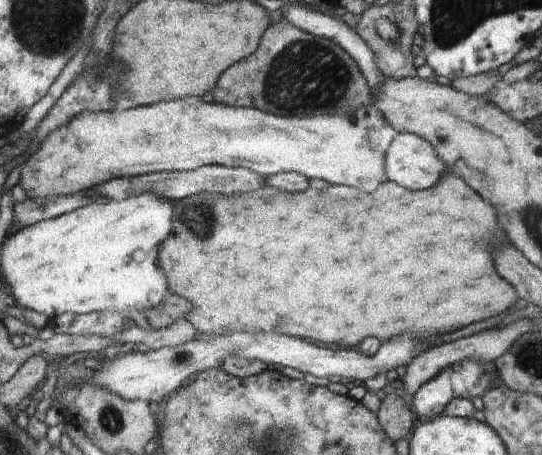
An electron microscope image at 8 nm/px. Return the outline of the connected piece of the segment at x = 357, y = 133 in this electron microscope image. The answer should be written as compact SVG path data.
M182 97L172 101L162 102L156 106L142 106L142 108L132 108L132 110L117 111L86 111L79 114L74 120L68 122L67 125L57 128L49 134L47 139L43 140L40 148L36 152L32 152L31 158L23 167L20 185L27 191L30 198L34 197L54 197L56 195L75 195L80 193L92 192L105 182L112 179L124 177L137 177L150 173L189 171L201 166L208 165L226 165L227 167L244 167L264 177L269 177L278 173L297 172L310 178L323 178L332 182L332 184L346 184L346 186L356 186L358 190L364 192L374 192L384 180L386 180L386 171L384 170L384 147L385 143L390 139L393 133L384 123L383 112L374 105L363 106L356 109L351 115L338 113L332 117L324 115L312 115L311 117L279 117L254 107L229 107L218 103L207 103L201 98Z

